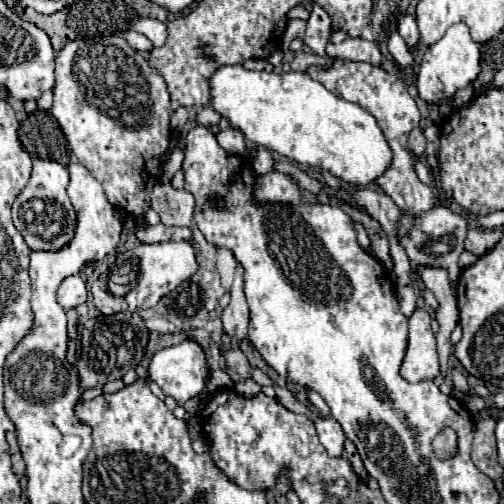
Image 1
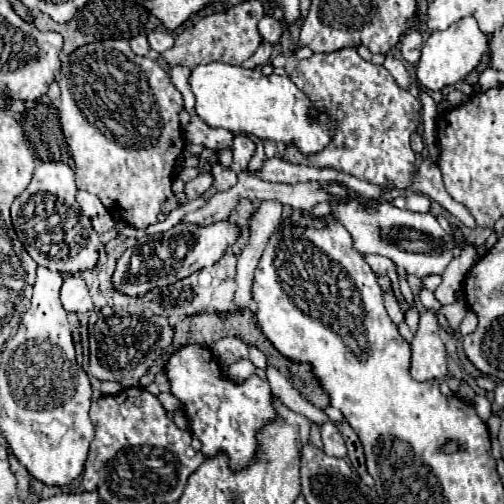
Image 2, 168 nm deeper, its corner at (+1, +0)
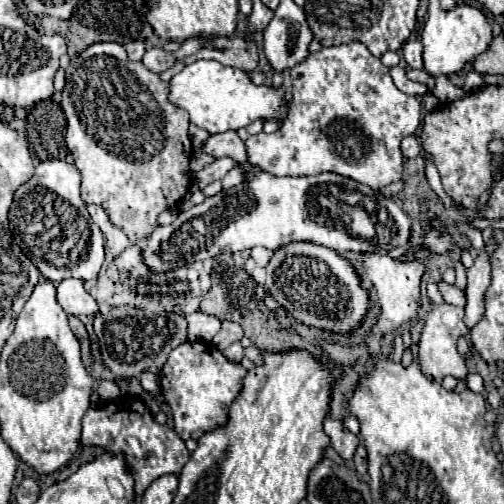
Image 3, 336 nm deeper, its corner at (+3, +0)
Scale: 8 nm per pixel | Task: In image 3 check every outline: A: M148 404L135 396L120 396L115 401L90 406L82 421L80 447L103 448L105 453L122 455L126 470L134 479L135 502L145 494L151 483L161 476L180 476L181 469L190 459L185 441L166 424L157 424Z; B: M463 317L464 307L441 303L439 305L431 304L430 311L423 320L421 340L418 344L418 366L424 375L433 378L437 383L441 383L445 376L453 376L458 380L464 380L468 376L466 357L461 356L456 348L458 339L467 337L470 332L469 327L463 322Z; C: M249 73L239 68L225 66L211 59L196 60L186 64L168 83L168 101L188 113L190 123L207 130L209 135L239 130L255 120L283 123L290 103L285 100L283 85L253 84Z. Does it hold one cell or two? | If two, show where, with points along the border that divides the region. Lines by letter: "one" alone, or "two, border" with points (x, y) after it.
A: one
B: one
C: one

